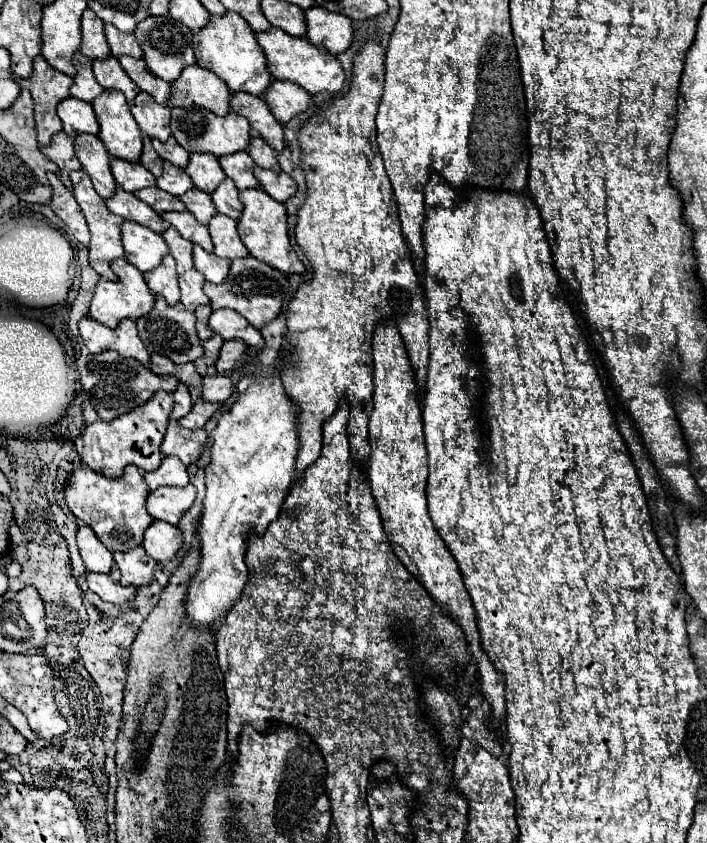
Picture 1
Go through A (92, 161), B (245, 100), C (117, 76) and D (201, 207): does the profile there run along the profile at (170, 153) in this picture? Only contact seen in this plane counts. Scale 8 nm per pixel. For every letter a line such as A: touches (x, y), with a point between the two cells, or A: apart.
A: apart
B: apart
C: apart
D: apart

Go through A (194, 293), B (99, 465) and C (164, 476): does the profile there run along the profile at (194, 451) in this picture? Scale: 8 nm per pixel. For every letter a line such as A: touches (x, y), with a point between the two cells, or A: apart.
A: apart
B: touches (163, 437)
C: touches (176, 458)

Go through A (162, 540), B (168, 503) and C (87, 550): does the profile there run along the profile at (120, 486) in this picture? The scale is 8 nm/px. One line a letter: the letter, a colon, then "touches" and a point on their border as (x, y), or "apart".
A: touches (145, 531)
B: touches (146, 507)
C: touches (96, 536)

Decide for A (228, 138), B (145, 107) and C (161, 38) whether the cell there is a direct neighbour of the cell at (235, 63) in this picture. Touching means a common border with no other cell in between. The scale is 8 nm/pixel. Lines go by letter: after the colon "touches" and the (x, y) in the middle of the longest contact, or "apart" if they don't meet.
A: apart
B: apart
C: touches (193, 49)

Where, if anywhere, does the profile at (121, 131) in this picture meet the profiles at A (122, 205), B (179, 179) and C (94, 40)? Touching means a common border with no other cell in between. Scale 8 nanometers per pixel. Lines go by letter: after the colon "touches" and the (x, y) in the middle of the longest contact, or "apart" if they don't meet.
A: apart
B: apart
C: apart

